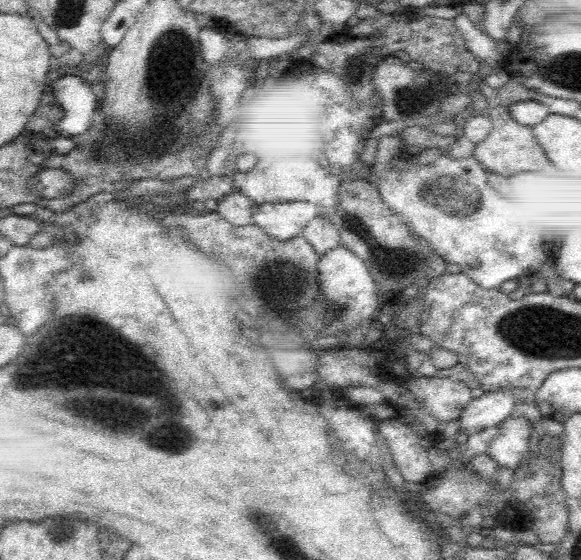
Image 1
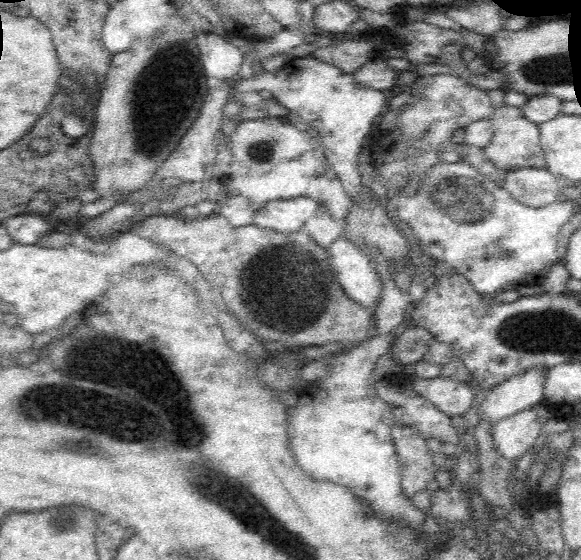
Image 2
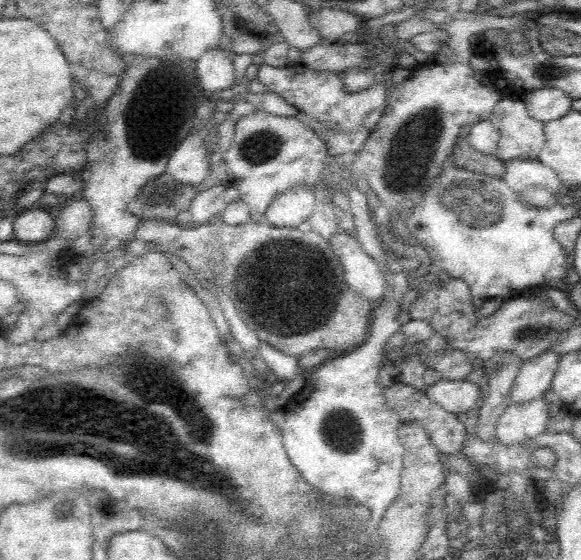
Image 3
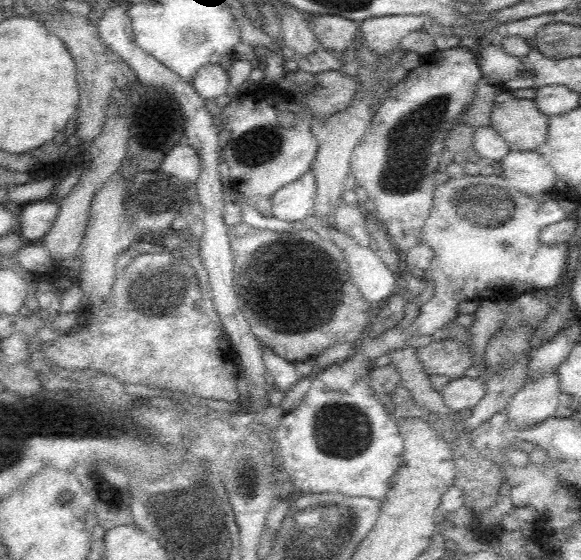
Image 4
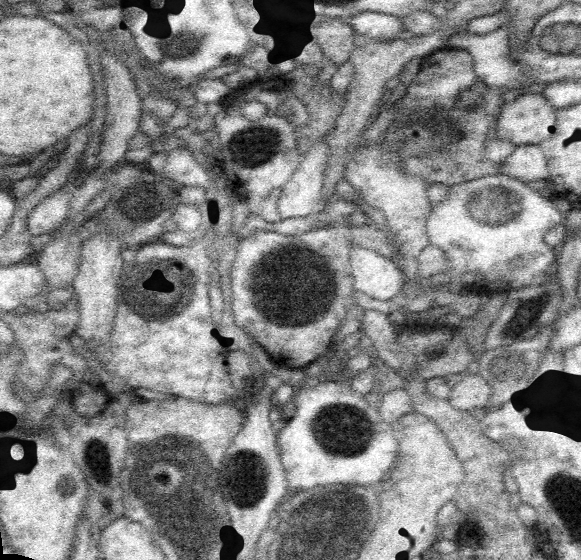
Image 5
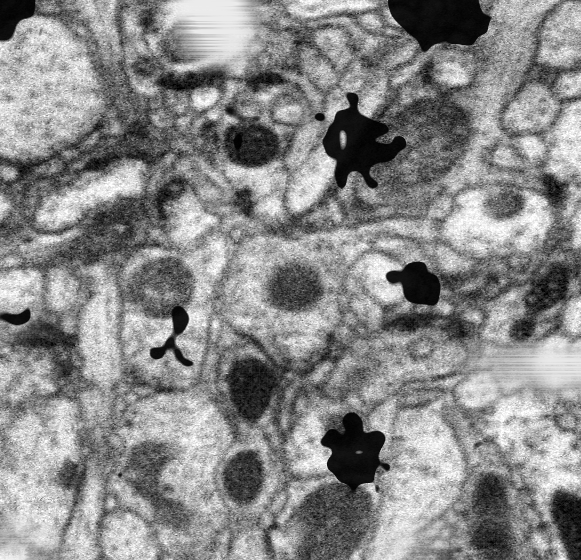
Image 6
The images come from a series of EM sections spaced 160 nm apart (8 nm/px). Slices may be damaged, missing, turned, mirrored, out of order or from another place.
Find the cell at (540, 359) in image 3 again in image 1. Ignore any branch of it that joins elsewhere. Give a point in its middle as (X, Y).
(494, 408)

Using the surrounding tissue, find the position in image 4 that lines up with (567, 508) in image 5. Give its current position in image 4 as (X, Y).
(567, 508)

